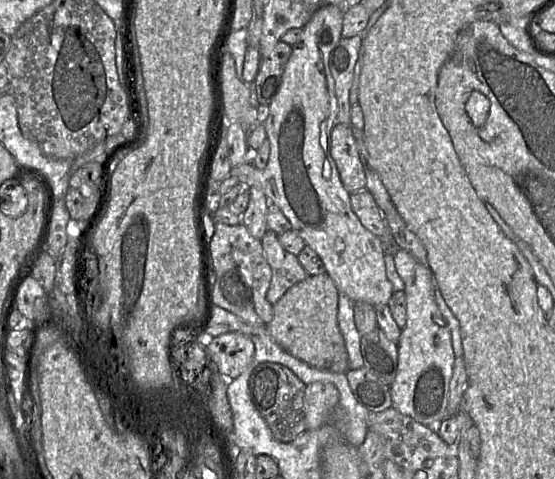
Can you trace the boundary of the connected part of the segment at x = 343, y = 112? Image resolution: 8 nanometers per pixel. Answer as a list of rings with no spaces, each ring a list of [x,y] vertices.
[[[360,35],[341,38],[329,58],[329,67],[335,83],[338,106],[336,122],[348,127],[352,127],[349,92],[361,45],[362,36]]]

